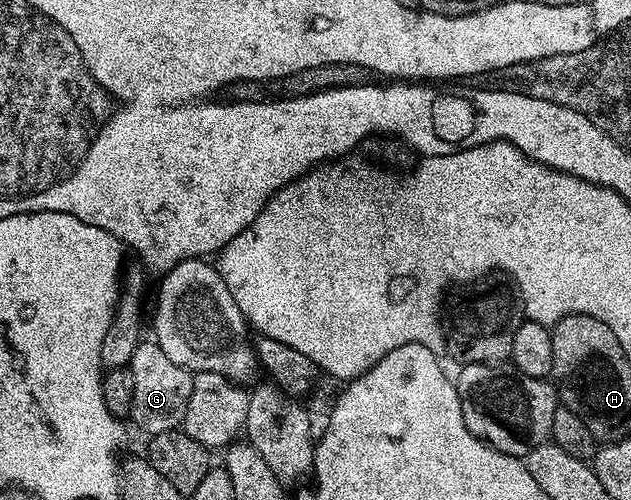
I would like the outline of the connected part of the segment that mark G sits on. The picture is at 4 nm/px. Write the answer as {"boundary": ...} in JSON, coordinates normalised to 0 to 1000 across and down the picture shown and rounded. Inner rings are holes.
{"boundary":[[[228,678],[217,692],[217,708],[211,708],[204,730],[211,740],[211,812],[204,834],[235,874],[257,864],[279,862],[293,836],[293,820],[300,804],[300,788],[306,780],[304,746],[295,736],[281,732],[261,710],[261,700],[247,688],[244,678]]]}

